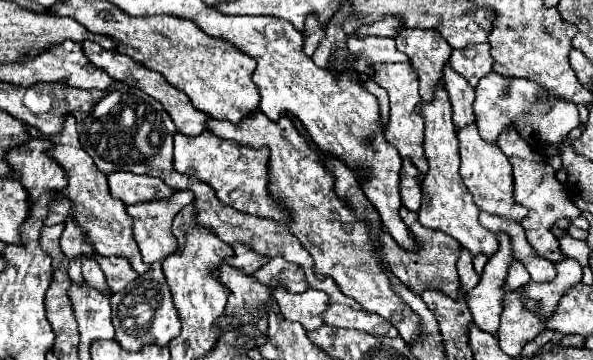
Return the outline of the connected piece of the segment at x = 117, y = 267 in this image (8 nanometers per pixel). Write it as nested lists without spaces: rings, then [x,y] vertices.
[[[95,253],[95,259],[101,267],[101,271],[105,273],[107,285],[111,287],[111,291],[121,291],[129,285],[129,281],[135,281],[137,273],[131,269],[129,261],[125,261],[123,257],[99,257]]]

